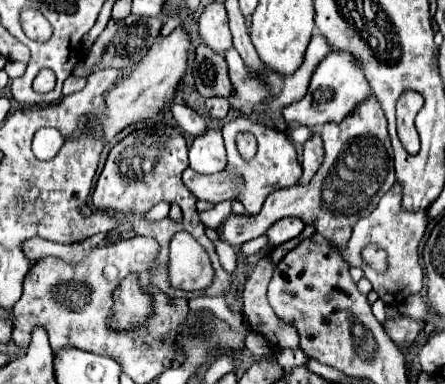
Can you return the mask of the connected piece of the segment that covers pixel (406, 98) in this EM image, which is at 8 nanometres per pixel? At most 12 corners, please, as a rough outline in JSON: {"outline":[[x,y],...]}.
{"outline":[[415,91],[397,101],[397,135],[409,153],[420,150],[414,121],[423,104]]}

